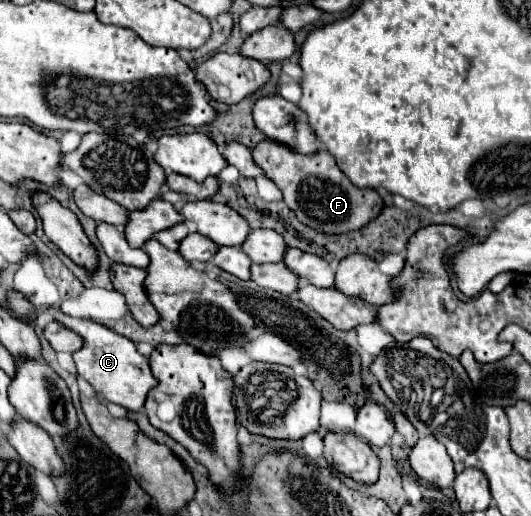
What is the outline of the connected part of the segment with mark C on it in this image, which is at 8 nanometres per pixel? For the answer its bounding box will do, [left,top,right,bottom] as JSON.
[45,308,157,410]

